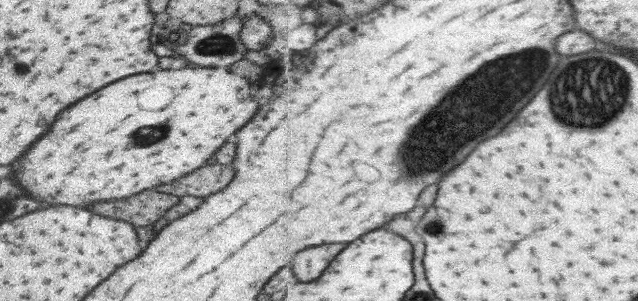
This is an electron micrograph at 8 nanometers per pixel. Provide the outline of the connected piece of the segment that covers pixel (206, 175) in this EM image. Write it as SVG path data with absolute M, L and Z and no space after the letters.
M203 166L199 170L193 170L191 174L182 176L175 182L167 182L163 186L157 186L157 192L173 194L173 196L195 196L195 198L205 198L213 192L219 192L227 186L227 182L233 178L233 170L227 166Z

